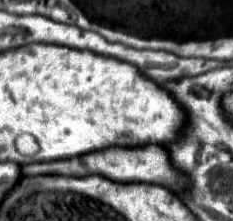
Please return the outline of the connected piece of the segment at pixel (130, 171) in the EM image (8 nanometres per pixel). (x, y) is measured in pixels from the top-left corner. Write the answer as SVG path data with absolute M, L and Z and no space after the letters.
M140 145L136 149L102 149L100 153L88 153L88 157L74 157L72 161L44 161L40 165L22 165L20 167L24 175L48 175L48 173L58 173L58 175L74 175L74 177L84 177L84 175L104 175L112 181L148 181L148 183L160 183L168 189L182 187L186 183L186 177L180 175L168 159L168 153L160 149L160 145Z

